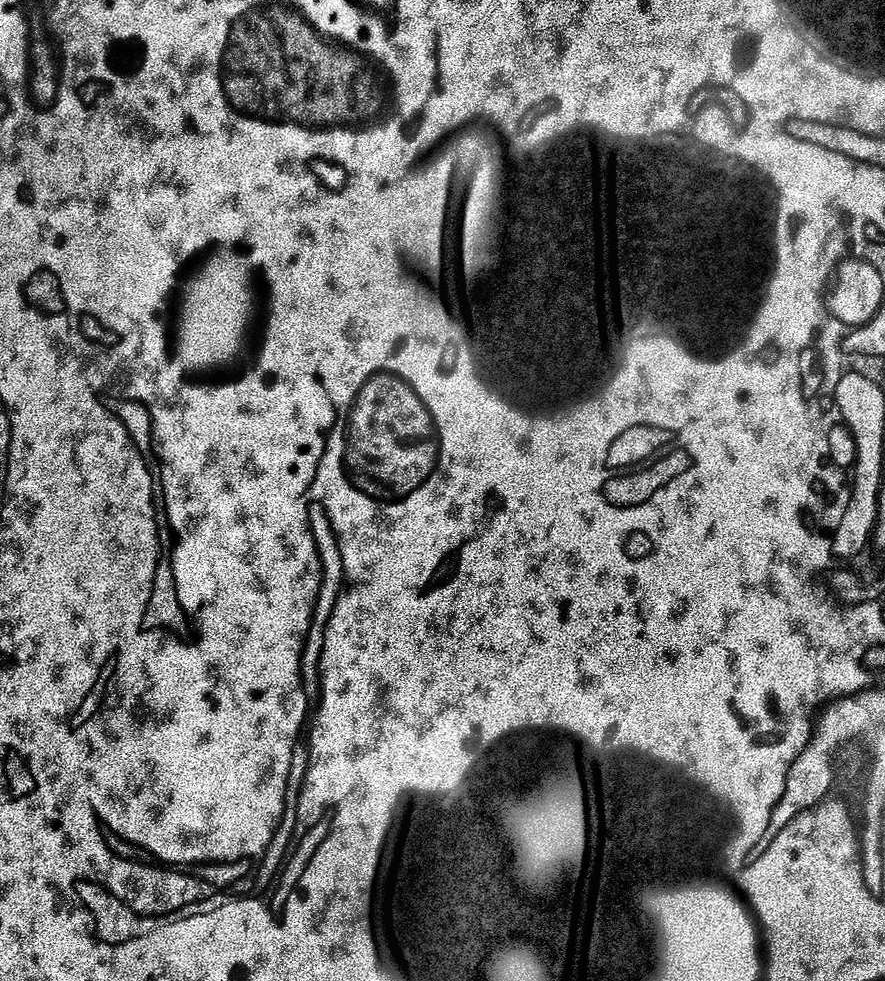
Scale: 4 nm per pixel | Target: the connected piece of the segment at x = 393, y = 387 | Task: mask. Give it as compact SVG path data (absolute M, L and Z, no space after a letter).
M372 368L360 380L360 388L356 388L356 396L352 396L348 412L344 412L344 432L340 432L340 472L344 472L344 484L356 496L372 500L376 508L400 508L416 492L424 492L440 476L440 468L444 468L444 432L440 432L440 420L436 420L432 404L420 396L420 388L404 372L396 372L396 368Z

